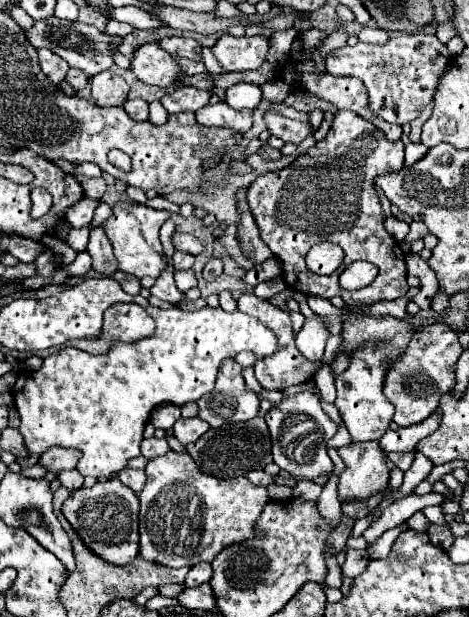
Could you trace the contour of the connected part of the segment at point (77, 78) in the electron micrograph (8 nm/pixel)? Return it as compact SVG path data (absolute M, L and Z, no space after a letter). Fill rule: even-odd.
M69 68L65 80L67 80L75 90L81 90L81 88L85 88L85 86L89 84L89 76L83 74L83 70L79 70L79 68Z

